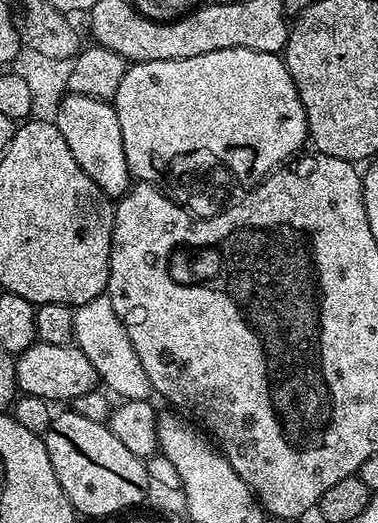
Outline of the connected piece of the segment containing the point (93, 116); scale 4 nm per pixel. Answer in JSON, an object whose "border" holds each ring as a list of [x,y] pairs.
{"border":[[[68,93],[58,105],[54,120],[58,133],[66,137],[74,161],[82,165],[86,177],[98,185],[110,197],[128,194],[130,172],[126,165],[126,149],[122,149],[122,125],[118,125],[118,113],[111,102],[98,99],[94,95],[73,95]]]}

